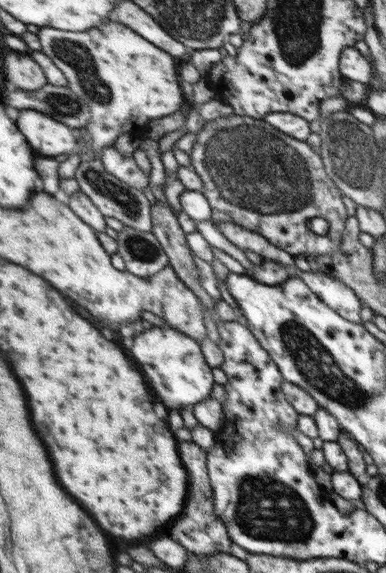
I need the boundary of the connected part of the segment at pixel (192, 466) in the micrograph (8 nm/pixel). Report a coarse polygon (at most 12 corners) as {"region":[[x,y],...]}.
{"region":[[180,443],[188,503],[170,537],[200,557],[233,541],[214,511],[207,451]]}

